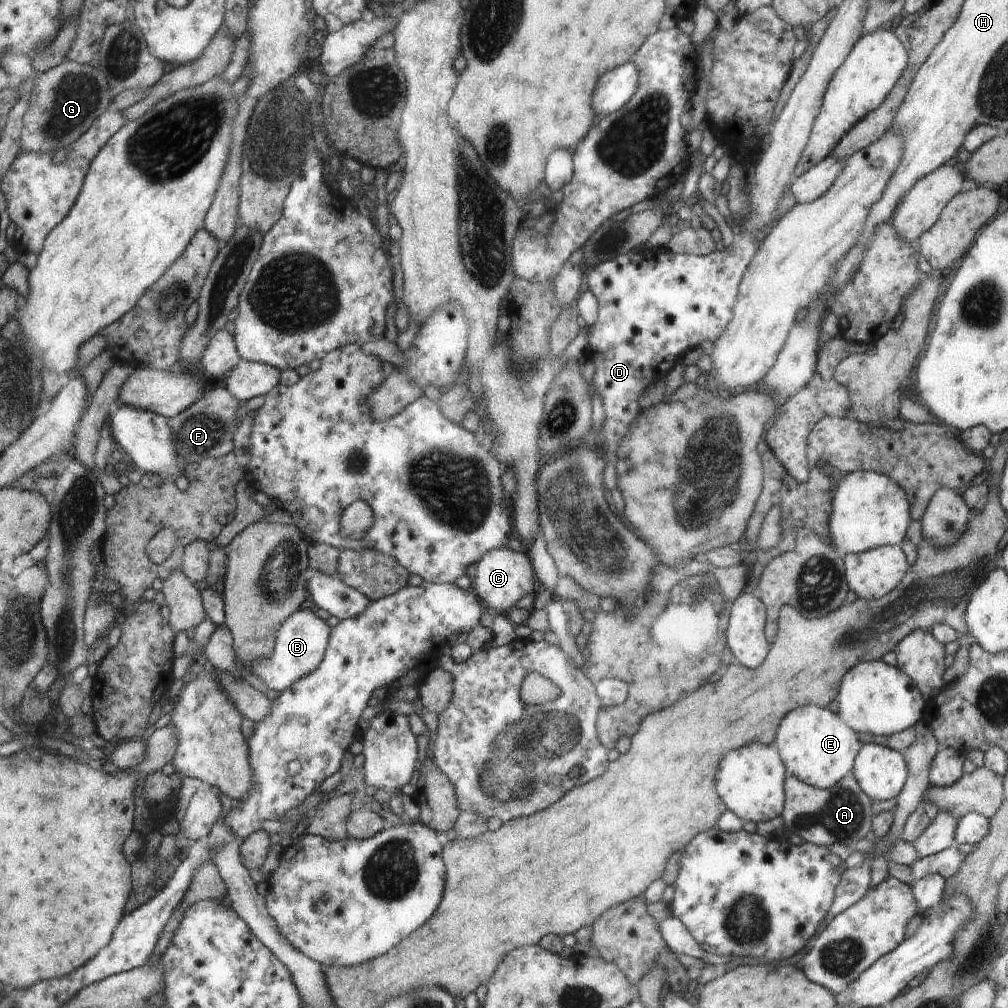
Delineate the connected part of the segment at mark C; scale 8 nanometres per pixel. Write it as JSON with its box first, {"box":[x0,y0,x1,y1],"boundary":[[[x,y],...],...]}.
{"box":[474,548,534,616],"boundary":[[[500,548],[487,554],[479,564],[476,564],[476,573],[474,576],[474,590],[478,596],[486,602],[492,613],[506,616],[508,610],[522,600],[526,594],[532,593],[534,586],[533,566],[530,566],[530,559],[527,551],[514,552],[509,548]]]}

